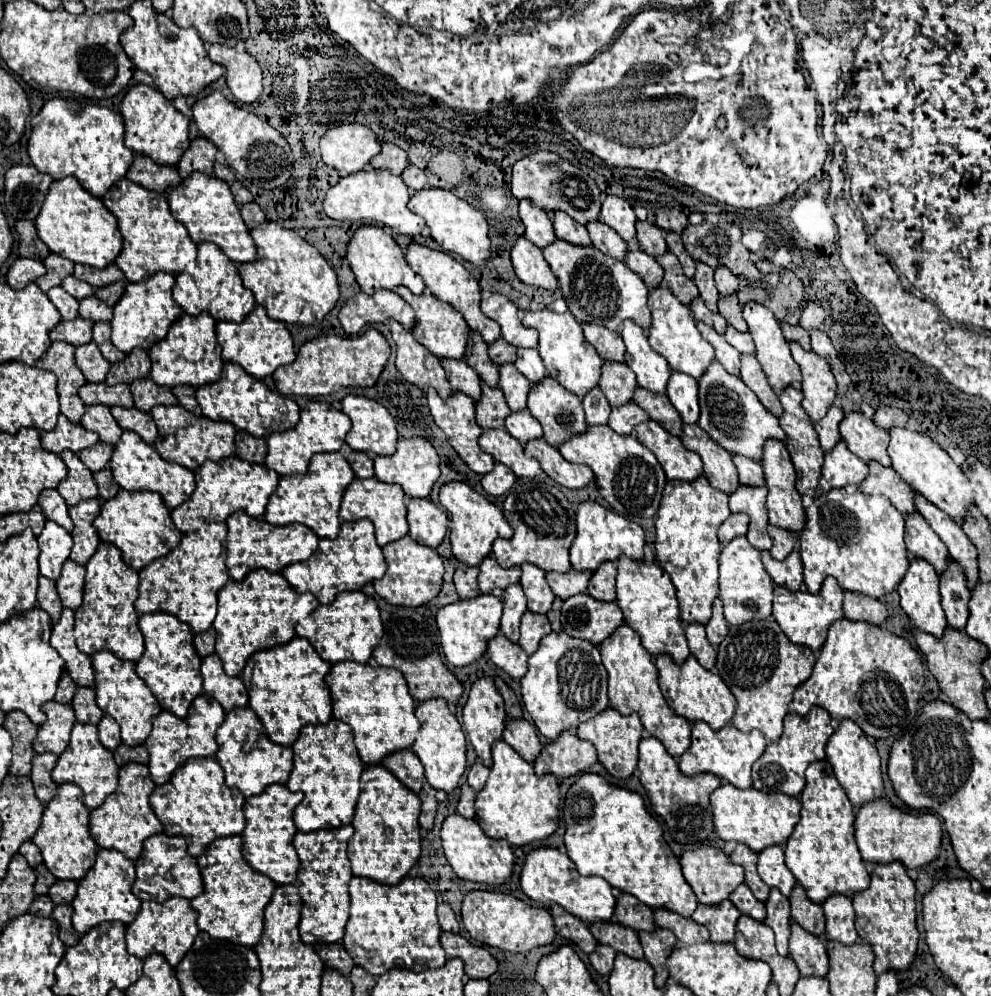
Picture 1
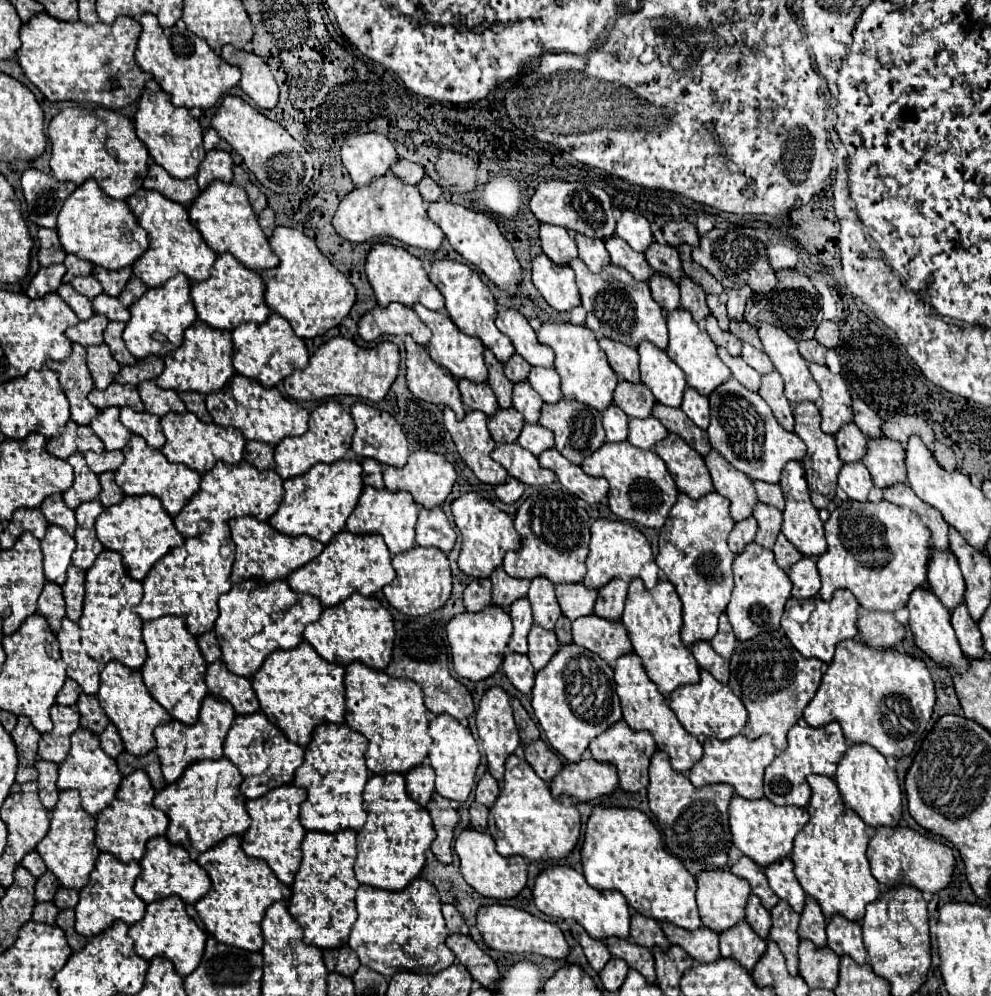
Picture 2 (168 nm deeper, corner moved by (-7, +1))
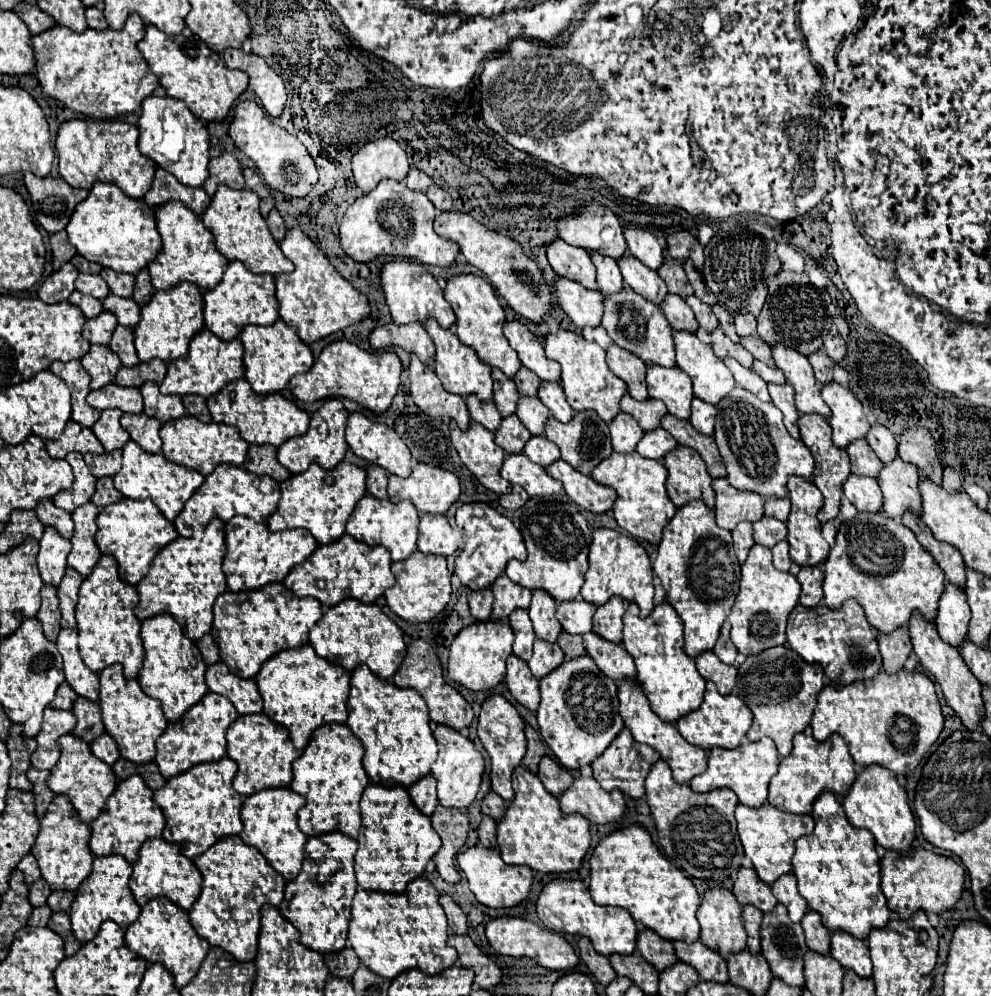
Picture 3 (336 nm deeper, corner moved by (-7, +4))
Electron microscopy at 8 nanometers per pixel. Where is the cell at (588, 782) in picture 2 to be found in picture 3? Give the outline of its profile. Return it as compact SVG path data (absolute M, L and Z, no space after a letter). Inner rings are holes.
M579 777L559 799L561 811L567 815L579 813L595 825L619 823L625 813L621 791L603 791L593 777Z

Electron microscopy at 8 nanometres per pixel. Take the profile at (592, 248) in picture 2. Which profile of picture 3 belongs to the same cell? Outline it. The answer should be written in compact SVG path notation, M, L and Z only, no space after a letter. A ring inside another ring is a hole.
M591 253L591 259L597 267L597 283L599 283L599 291L605 295L605 297L611 297L615 293L619 293L623 289L623 277L621 277L621 271L617 267L615 261L611 261L609 257L603 257L603 255L597 255L597 253Z

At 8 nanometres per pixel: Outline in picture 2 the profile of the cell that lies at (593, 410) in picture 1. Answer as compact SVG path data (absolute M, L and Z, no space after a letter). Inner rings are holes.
M615 404L607 406L605 412L601 412L601 416L607 442L621 442L627 438L627 416L621 410L617 410Z

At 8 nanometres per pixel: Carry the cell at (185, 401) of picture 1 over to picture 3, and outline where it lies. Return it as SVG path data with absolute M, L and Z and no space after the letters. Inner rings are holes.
M185 395L185 397L183 397L183 405L185 405L185 409L187 409L187 415L193 415L193 417L197 417L197 419L201 419L201 421L211 421L211 415L209 415L205 397Z

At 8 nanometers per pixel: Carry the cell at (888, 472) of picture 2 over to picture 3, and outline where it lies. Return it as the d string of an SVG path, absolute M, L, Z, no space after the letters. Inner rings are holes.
M901 459L881 469L877 477L883 491L883 513L891 519L901 519L903 513L921 515L919 471Z

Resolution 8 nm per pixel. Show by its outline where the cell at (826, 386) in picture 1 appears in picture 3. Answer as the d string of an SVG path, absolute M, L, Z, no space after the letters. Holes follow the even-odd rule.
M829 383L821 387L821 397L831 409L829 425L833 429L833 443L841 449L847 449L849 443L857 439L865 439L871 423L863 411L861 401L847 389L837 383Z

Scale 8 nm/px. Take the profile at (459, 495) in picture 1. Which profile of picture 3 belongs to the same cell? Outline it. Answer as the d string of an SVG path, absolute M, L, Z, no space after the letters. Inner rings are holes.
M475 503L461 505L457 509L455 519L457 519L457 527L467 537L465 547L455 559L455 575L469 589L479 591L491 587L493 581L505 573L505 565L509 563L509 559L519 559L519 561L527 559L521 531L513 525L511 519L497 513L489 505L475 505Z

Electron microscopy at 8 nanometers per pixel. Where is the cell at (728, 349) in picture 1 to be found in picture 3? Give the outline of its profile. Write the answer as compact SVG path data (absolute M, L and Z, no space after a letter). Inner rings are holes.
M725 359L725 365L727 365L729 371L733 373L737 385L741 385L741 387L747 389L747 391L751 391L751 393L757 395L761 401L771 401L769 391L767 391L767 383L765 383L753 369L741 367L735 359Z

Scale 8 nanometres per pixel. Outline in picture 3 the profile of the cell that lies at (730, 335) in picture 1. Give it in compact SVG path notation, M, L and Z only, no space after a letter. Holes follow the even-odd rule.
M755 361L753 371L765 381L765 383L785 383L785 375L779 369L771 369L761 361Z

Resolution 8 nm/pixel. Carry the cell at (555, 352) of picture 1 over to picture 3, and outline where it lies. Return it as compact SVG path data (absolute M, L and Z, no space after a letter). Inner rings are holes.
M561 329L557 335L547 335L545 355L561 365L561 383L573 411L597 411L605 423L617 417L619 401L627 393L627 383L611 373L605 363L605 351L595 341L585 341L581 335Z

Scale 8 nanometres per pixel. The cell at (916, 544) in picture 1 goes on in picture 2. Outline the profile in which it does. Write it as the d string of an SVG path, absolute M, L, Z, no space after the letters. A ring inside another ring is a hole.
M931 548L929 556L929 586L931 590L941 598L941 602L953 610L957 604L963 602L963 592L965 592L965 582L961 568L957 566L957 558L949 550L939 550Z

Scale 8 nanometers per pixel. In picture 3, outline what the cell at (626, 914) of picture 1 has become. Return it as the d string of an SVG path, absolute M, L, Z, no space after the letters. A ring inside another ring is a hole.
M645 929L639 933L637 951L657 971L663 971L665 967L671 967L679 961L675 955L673 943L665 943L665 939L661 939L659 935L653 935L653 931L645 931Z

